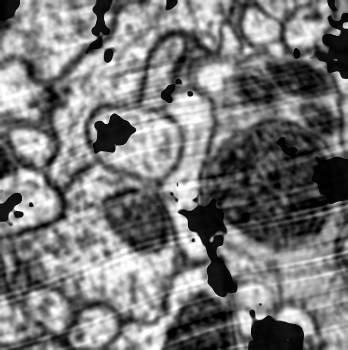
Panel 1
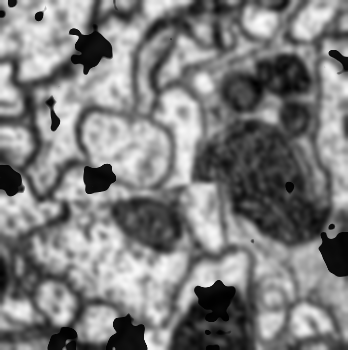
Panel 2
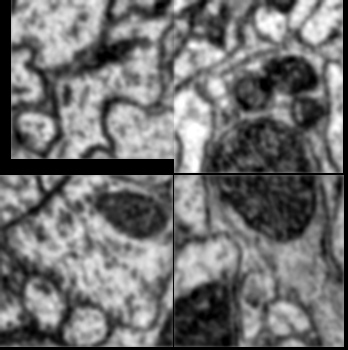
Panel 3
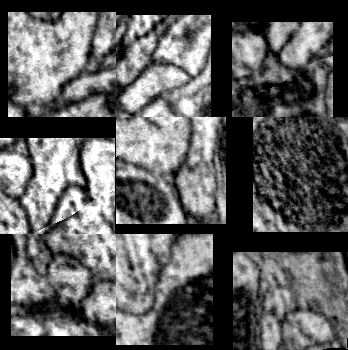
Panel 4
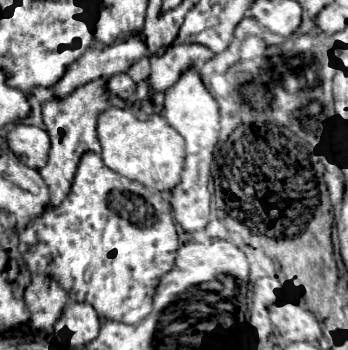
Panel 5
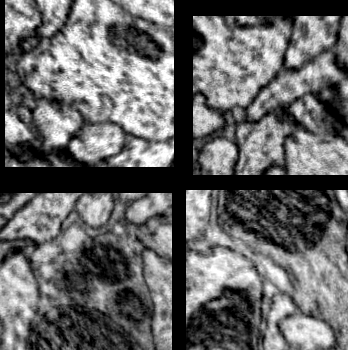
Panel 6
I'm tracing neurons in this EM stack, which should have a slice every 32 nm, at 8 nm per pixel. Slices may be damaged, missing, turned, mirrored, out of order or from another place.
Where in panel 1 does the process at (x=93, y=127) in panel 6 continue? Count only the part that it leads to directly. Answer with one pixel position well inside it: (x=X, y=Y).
(x=97, y=327)

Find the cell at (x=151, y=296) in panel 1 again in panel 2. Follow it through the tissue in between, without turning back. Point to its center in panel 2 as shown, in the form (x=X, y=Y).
(x=122, y=244)

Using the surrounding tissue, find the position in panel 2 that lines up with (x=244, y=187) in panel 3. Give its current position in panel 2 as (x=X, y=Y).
(x=259, y=195)

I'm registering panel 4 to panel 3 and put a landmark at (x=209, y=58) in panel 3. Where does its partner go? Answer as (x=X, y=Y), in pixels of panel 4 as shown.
(x=175, y=80)

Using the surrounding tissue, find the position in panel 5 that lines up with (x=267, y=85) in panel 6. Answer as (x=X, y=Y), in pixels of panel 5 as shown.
(x=74, y=62)

